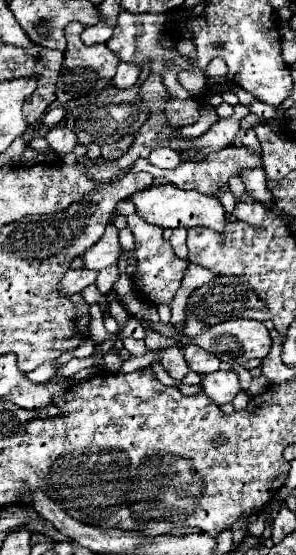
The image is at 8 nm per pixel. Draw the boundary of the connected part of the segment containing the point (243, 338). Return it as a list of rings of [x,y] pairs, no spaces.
[[[229,320],[229,322],[223,322],[223,324],[215,324],[211,326],[209,330],[193,336],[193,338],[187,338],[179,332],[179,344],[185,346],[185,344],[197,344],[201,346],[203,350],[215,354],[221,362],[239,362],[239,364],[245,364],[247,360],[251,358],[265,358],[267,352],[271,350],[271,334],[269,330],[265,328],[263,322],[257,322],[257,320]]]

